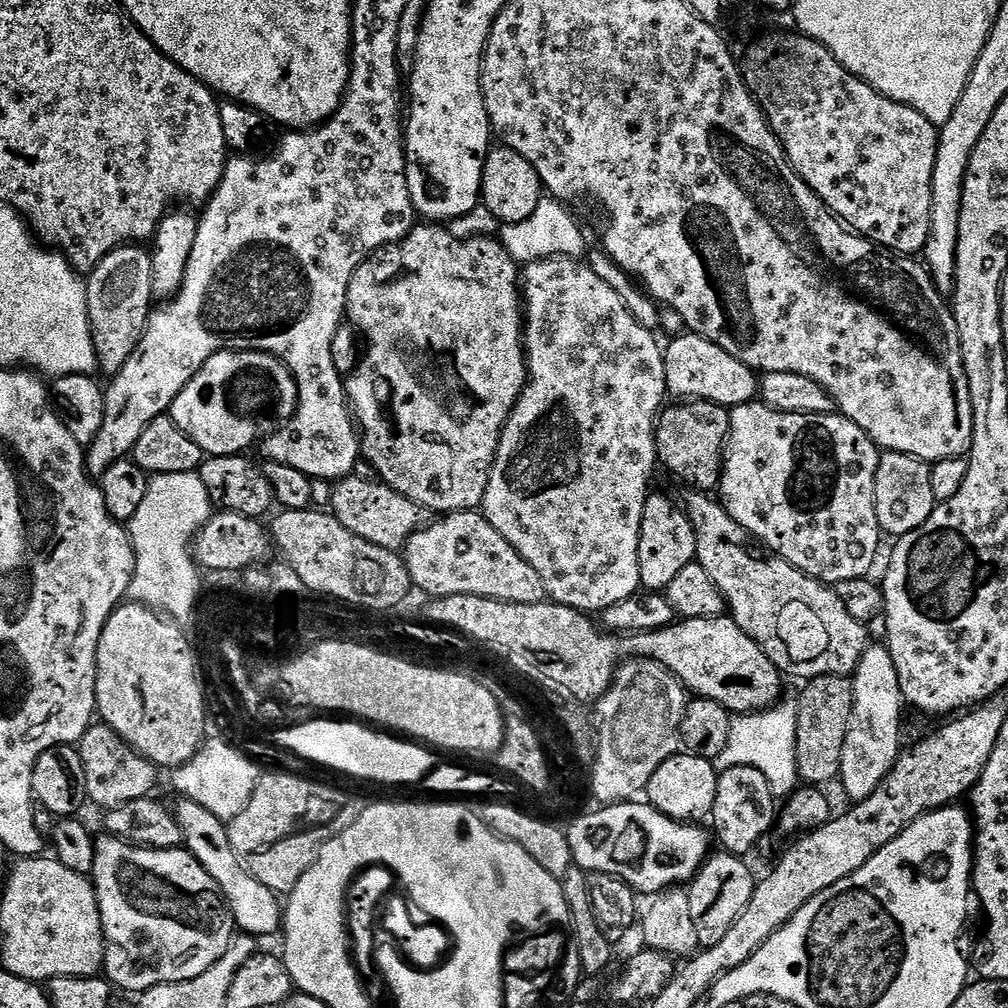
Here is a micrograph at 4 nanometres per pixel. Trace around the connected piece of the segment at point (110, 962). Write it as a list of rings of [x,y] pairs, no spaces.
[[[104,834],[101,837],[96,840],[94,870],[90,879],[96,888],[102,918],[106,945],[103,971],[107,979],[117,989],[125,988],[139,994],[159,984],[186,982],[198,978],[198,974],[206,974],[206,970],[226,954],[238,932],[236,920],[220,893],[218,882],[206,874],[198,858],[194,858],[187,847],[140,848],[117,836]]]

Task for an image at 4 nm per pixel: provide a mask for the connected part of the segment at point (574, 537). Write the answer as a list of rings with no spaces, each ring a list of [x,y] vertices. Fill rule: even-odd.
[[[551,256],[549,260],[536,260],[533,264],[523,265],[522,268],[522,315],[524,318],[524,355],[528,362],[528,383],[524,385],[522,394],[518,398],[518,402],[514,406],[514,410],[510,414],[510,418],[505,422],[504,429],[500,435],[500,445],[496,451],[494,458],[494,466],[490,470],[490,478],[486,486],[486,494],[482,505],[482,514],[490,522],[490,526],[494,526],[494,530],[498,530],[498,534],[502,534],[502,538],[506,538],[506,542],[510,542],[510,546],[514,546],[514,550],[518,550],[518,554],[526,562],[530,562],[530,566],[534,566],[534,570],[538,570],[538,578],[542,578],[545,593],[555,603],[565,604],[571,608],[585,614],[600,614],[604,609],[614,606],[618,602],[622,602],[626,598],[637,595],[641,591],[640,575],[638,574],[638,538],[642,530],[642,510],[646,506],[650,489],[653,487],[651,476],[652,471],[658,468],[656,458],[656,422],[660,419],[660,413],[665,407],[666,401],[664,396],[669,395],[668,383],[666,382],[666,370],[664,369],[664,353],[662,344],[659,344],[653,332],[646,330],[642,326],[638,326],[638,322],[634,322],[634,314],[630,314],[630,310],[626,310],[626,306],[622,302],[622,298],[618,298],[618,294],[614,290],[610,290],[610,286],[606,286],[606,282],[602,282],[602,278],[598,278],[598,274],[594,274],[594,270],[588,268],[587,263],[581,262],[579,259],[571,256]]]

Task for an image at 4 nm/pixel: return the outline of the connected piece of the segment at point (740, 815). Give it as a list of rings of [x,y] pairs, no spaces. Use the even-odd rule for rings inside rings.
[[[734,766],[719,773],[710,824],[716,827],[716,836],[720,839],[719,847],[723,851],[741,858],[747,857],[747,852],[774,828],[777,820],[778,797],[770,790],[770,782],[766,782],[766,777],[754,770],[754,766]]]

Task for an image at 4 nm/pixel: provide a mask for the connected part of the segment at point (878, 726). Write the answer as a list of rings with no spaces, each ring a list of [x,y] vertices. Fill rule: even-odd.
[[[869,645],[852,675],[854,710],[842,748],[839,781],[853,803],[860,803],[889,776],[902,751],[902,710],[904,695],[898,681],[894,660],[887,645]]]

